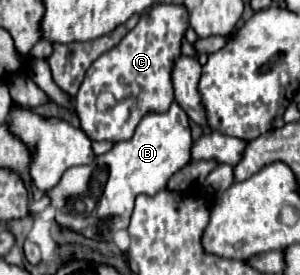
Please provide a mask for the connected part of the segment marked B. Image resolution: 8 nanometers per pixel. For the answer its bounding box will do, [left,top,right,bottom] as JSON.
[46,102,192,242]

